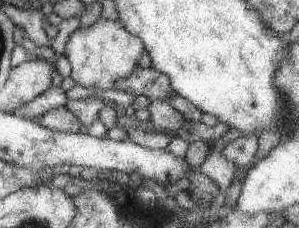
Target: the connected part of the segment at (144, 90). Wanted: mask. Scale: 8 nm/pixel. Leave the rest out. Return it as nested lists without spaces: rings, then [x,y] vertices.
[[[135,67],[130,75],[118,80],[113,85],[113,89],[126,91],[134,98],[138,95],[146,95],[151,103],[156,100],[168,102],[169,97],[177,95],[172,89],[170,78],[156,71],[154,67]]]

